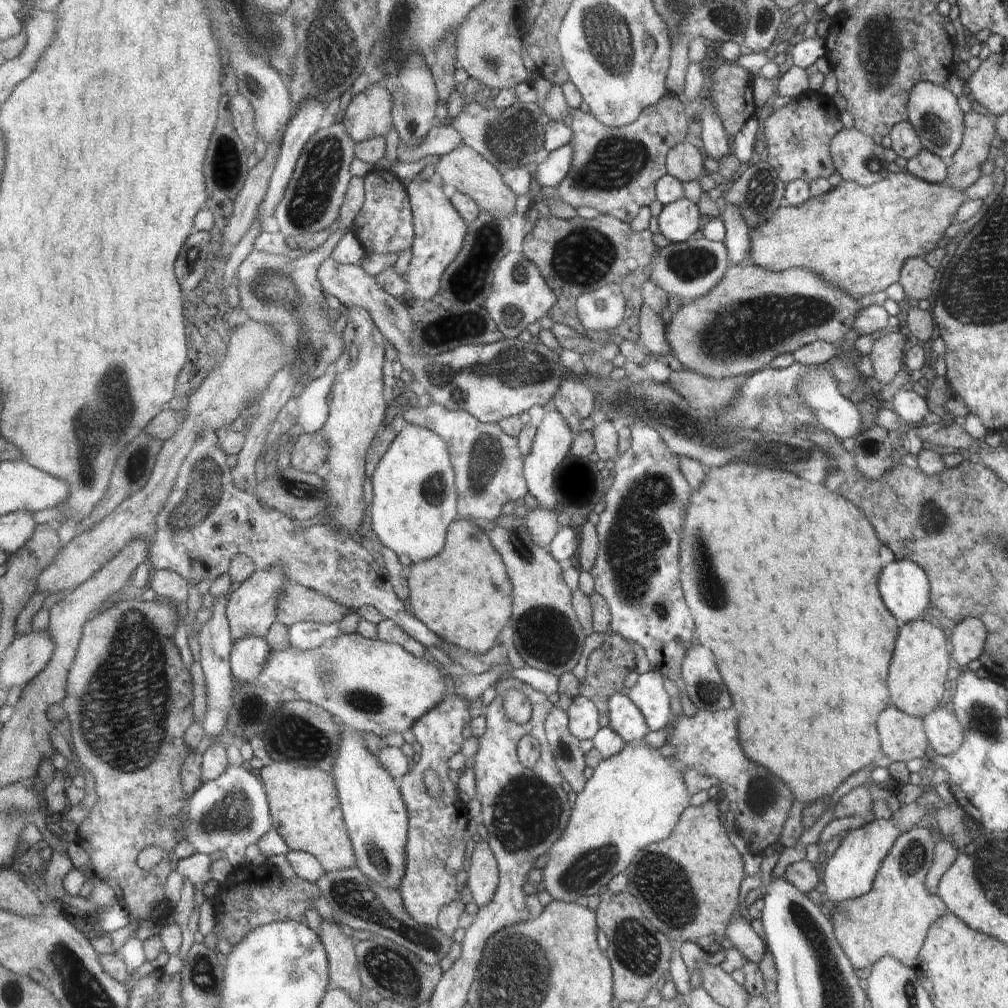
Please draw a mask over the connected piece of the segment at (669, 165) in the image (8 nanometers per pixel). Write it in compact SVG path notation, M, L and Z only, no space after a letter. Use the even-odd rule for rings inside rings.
M684 140L667 152L665 165L668 174L684 183L701 176L705 171L703 161L700 151L692 143Z

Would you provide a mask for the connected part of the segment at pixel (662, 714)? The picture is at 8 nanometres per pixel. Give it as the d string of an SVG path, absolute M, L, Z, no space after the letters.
M654 669L640 675L628 698L638 707L650 731L663 729L672 722L671 699L660 671Z

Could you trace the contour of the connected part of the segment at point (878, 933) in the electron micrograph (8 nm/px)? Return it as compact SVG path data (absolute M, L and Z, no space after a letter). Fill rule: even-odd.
M930 821L904 832L893 842L891 852L887 854L881 868L878 870L872 890L862 897L842 901L833 908L832 920L837 938L847 957L856 968L873 966L882 957L892 957L906 966L914 968L918 962L919 953L926 944L927 932L932 924L949 913L947 905L936 894L927 889L926 878L935 864L936 843L939 834Z

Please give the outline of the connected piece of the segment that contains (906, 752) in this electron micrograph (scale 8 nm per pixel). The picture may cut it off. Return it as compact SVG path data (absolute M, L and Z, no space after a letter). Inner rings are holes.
M894 705L884 710L878 731L882 739L884 755L892 762L922 759L928 750L923 719L907 715Z

